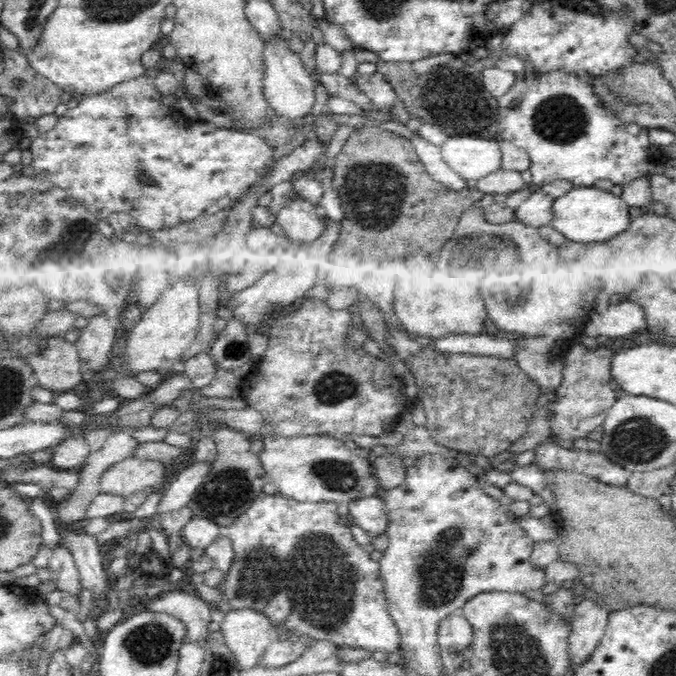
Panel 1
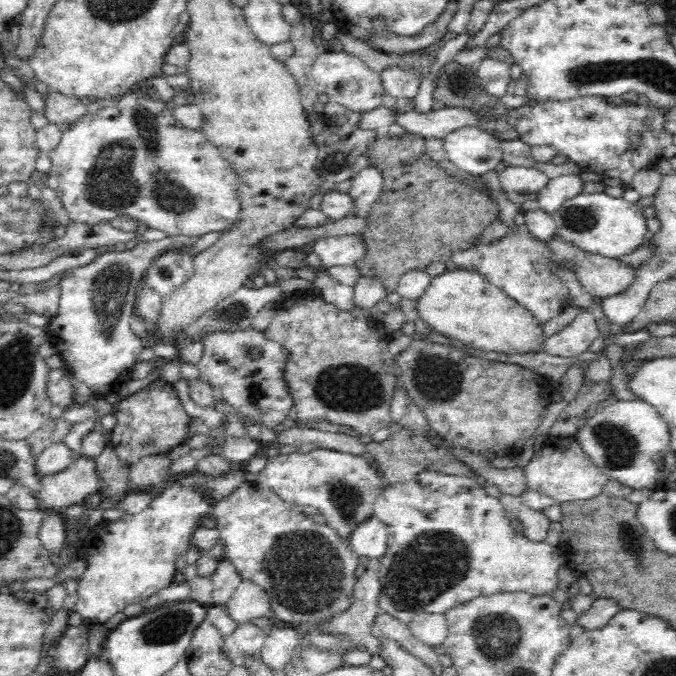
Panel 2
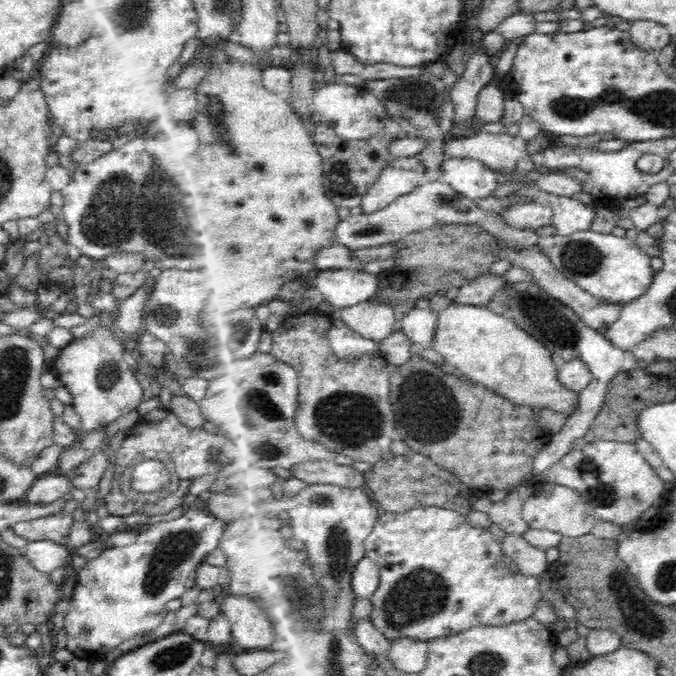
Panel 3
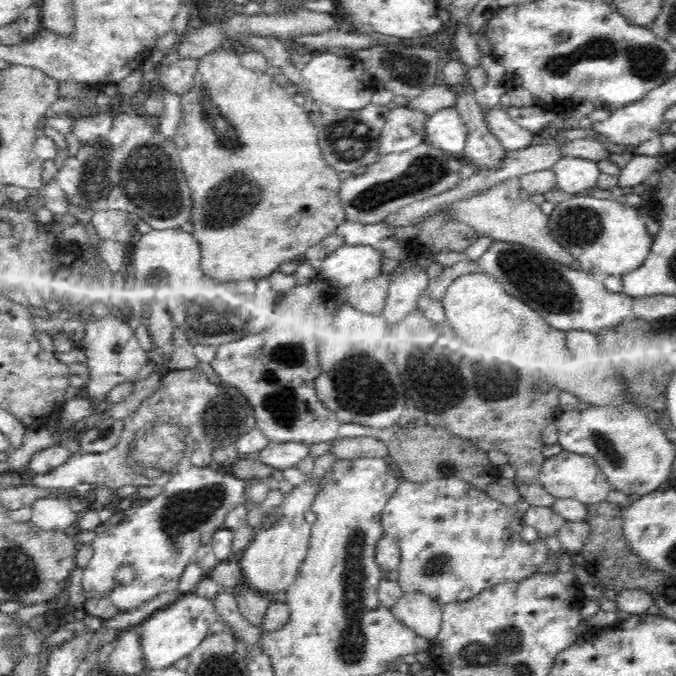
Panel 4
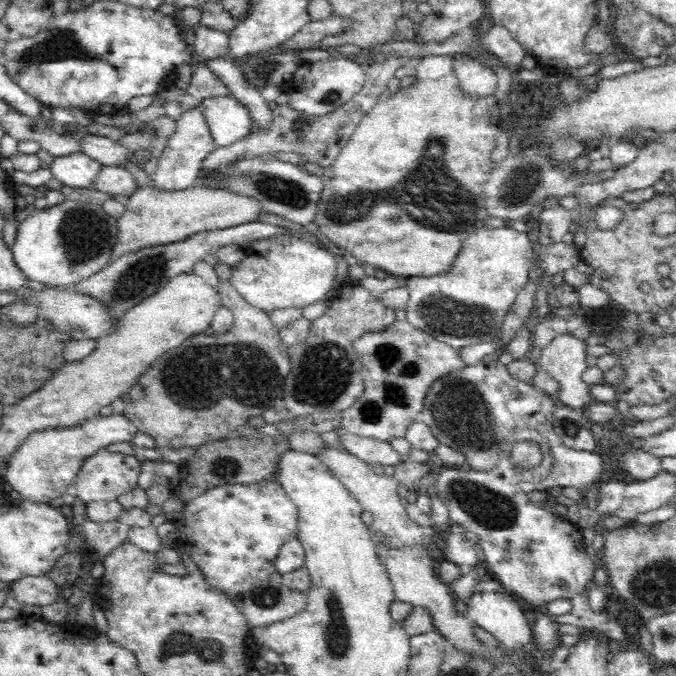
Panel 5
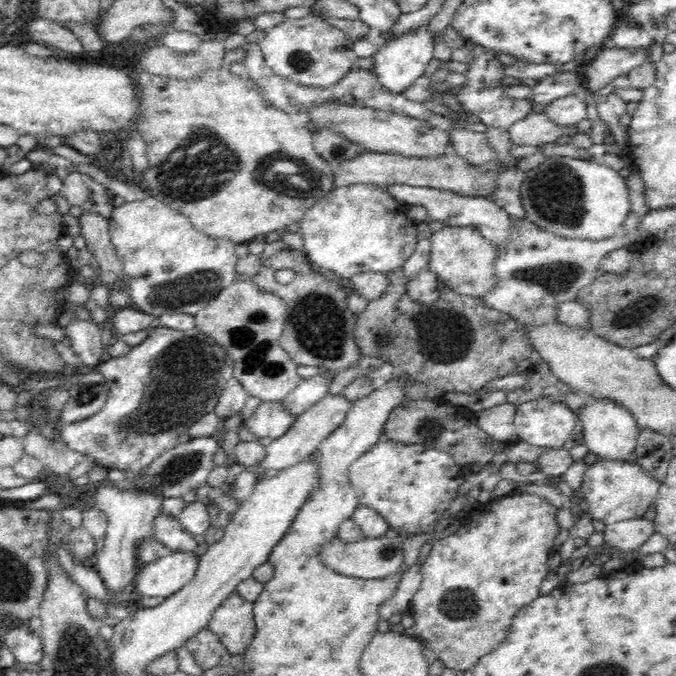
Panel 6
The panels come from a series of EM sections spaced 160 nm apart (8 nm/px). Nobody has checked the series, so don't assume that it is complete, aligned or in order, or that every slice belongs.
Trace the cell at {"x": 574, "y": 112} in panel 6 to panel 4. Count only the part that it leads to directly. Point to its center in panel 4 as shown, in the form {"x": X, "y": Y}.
{"x": 574, "y": 175}

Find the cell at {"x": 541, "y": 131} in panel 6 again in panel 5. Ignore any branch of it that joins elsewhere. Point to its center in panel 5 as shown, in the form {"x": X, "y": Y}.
{"x": 111, "y": 181}

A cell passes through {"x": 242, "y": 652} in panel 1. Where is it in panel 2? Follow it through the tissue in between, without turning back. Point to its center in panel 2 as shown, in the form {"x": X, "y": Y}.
{"x": 250, "y": 601}

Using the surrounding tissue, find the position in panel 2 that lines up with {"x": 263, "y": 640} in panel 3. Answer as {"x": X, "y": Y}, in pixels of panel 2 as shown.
{"x": 270, "y": 601}

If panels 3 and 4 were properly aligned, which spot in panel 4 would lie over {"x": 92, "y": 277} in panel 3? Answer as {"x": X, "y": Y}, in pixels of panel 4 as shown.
{"x": 82, "y": 241}

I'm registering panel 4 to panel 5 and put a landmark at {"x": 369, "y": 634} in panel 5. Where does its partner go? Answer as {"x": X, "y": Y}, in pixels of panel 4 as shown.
{"x": 314, "y": 635}

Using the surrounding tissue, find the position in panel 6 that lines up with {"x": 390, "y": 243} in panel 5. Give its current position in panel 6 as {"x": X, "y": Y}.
{"x": 247, "y": 208}

